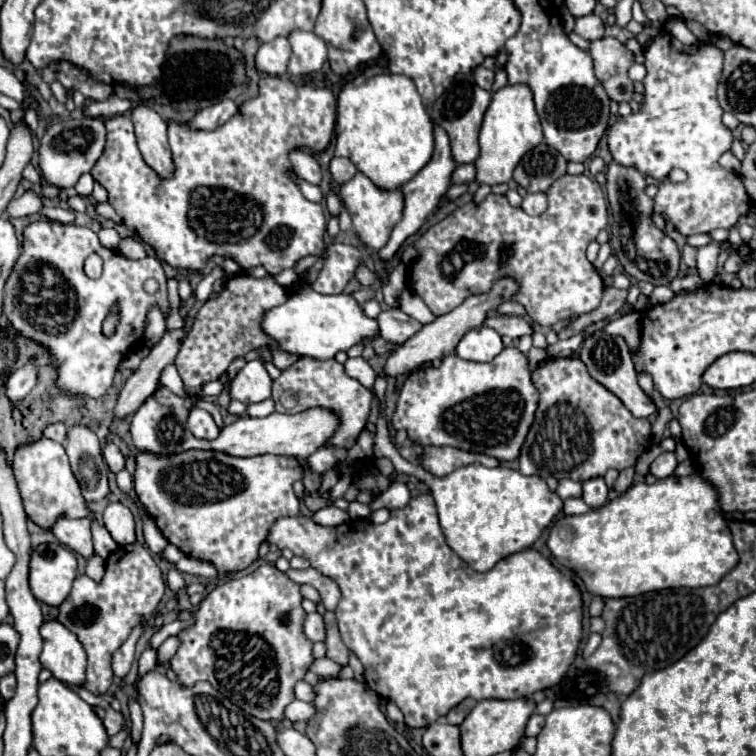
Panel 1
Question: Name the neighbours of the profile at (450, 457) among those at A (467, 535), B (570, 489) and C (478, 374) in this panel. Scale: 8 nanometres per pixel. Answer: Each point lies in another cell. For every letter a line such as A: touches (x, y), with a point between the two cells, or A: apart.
A: touches (456, 469)
B: apart
C: touches (464, 450)

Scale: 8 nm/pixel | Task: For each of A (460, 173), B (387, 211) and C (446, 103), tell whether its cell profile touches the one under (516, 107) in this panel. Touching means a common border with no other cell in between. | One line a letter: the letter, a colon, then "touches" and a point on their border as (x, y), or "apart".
A: touches (475, 171)
B: apart
C: touches (480, 128)

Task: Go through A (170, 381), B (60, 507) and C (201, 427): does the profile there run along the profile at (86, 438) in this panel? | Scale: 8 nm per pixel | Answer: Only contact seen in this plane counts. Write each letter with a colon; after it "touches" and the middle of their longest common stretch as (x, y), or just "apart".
A: apart
B: touches (74, 474)
C: apart

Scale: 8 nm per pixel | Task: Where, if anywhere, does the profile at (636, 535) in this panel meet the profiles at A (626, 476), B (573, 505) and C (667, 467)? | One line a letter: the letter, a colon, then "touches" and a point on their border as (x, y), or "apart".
A: touches (628, 488)
B: touches (579, 514)
C: touches (665, 477)

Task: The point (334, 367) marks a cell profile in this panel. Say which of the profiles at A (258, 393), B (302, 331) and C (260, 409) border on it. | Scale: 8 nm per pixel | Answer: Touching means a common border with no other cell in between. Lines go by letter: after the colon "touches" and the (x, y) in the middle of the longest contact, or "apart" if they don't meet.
A: touches (271, 387)
B: touches (317, 359)
C: touches (273, 403)

